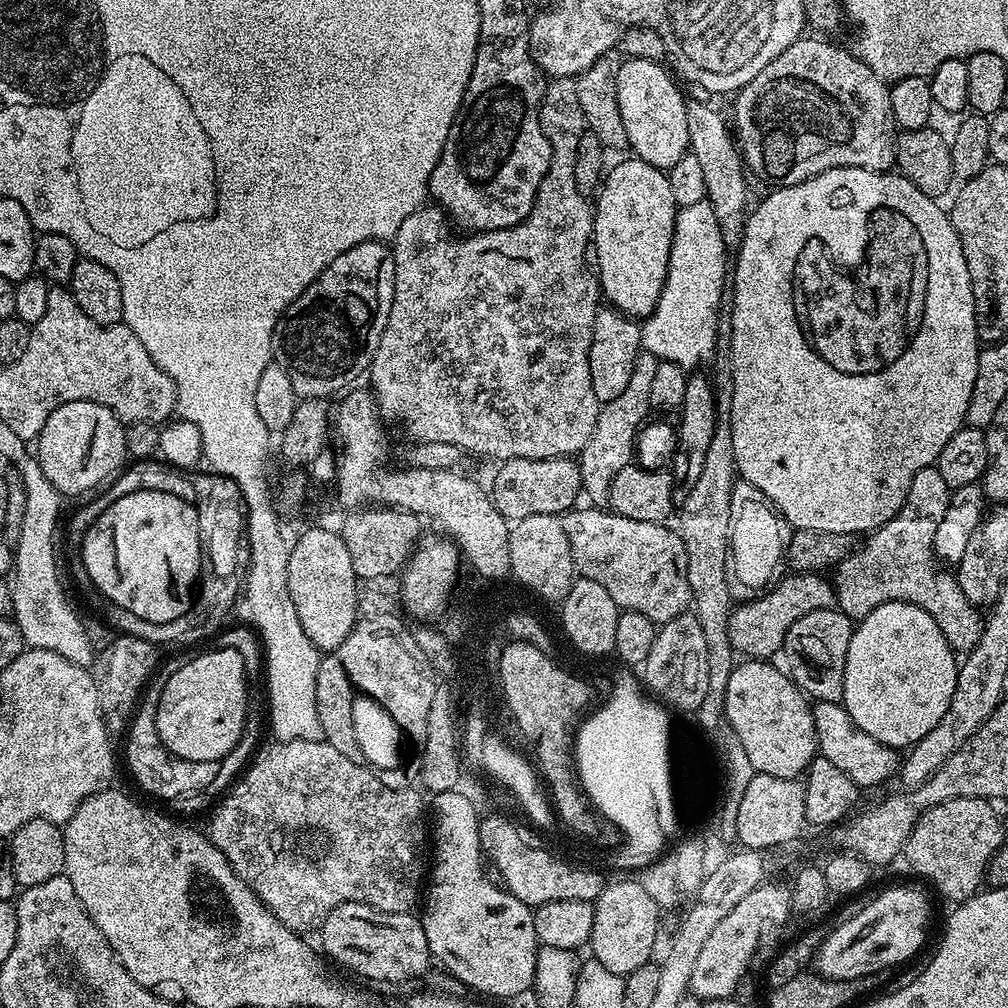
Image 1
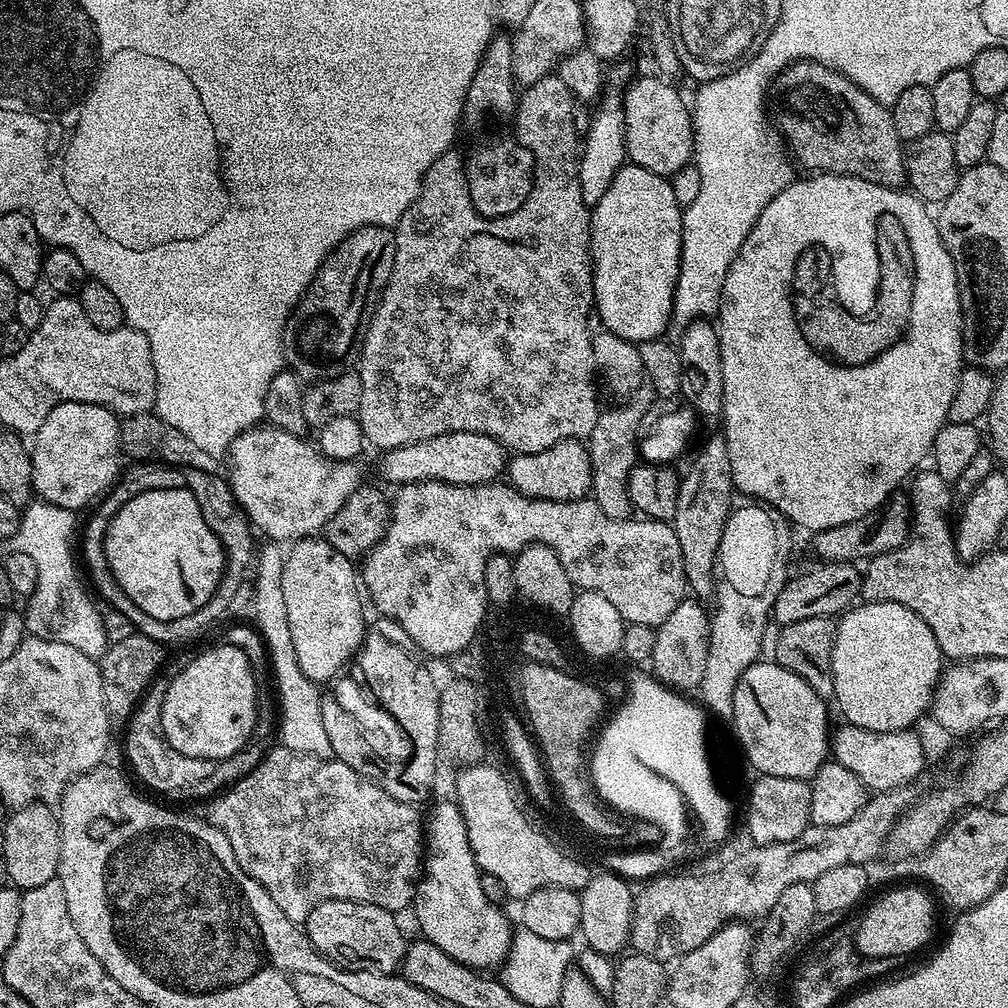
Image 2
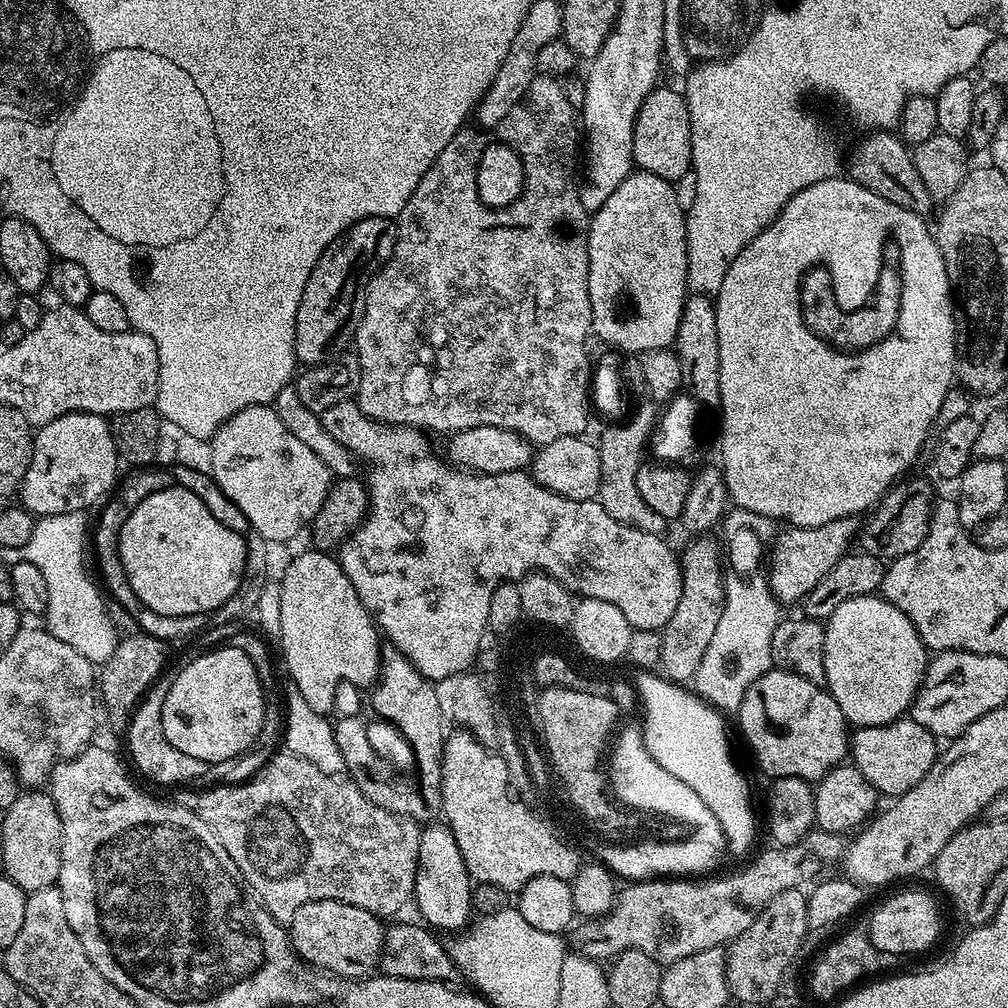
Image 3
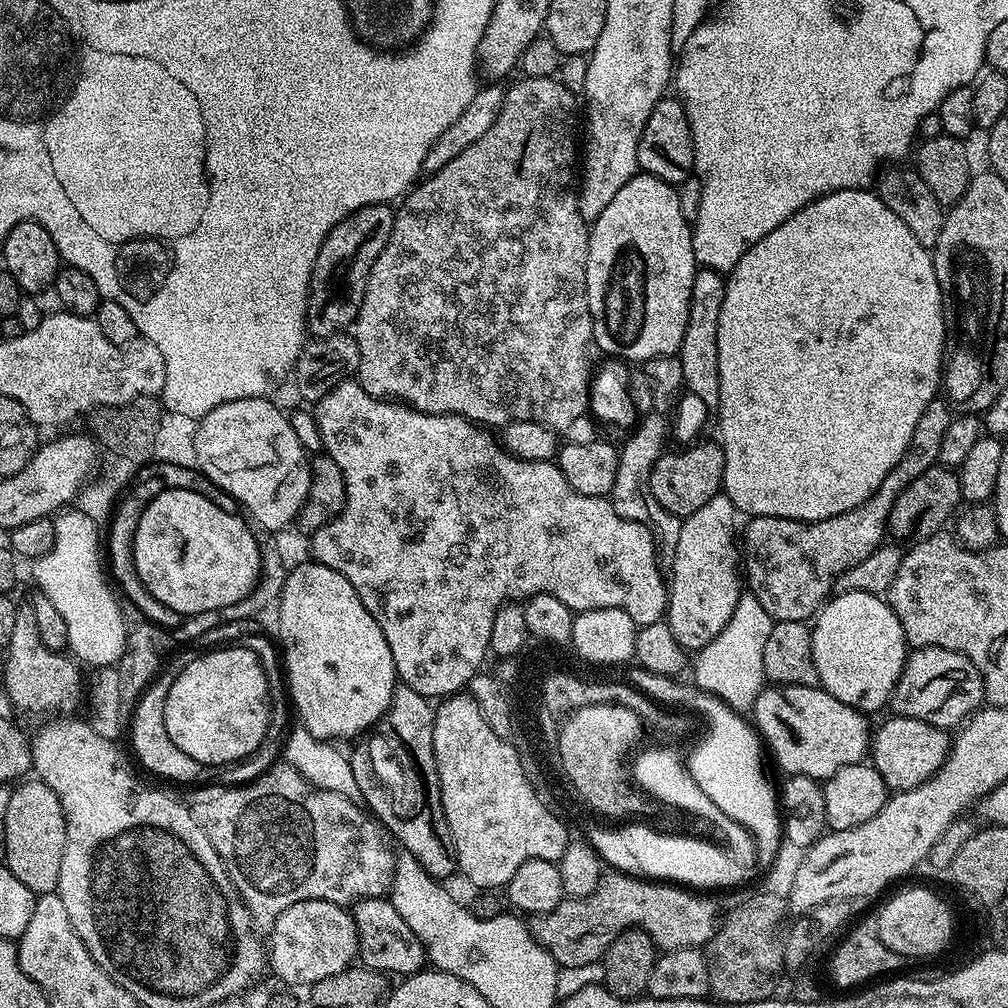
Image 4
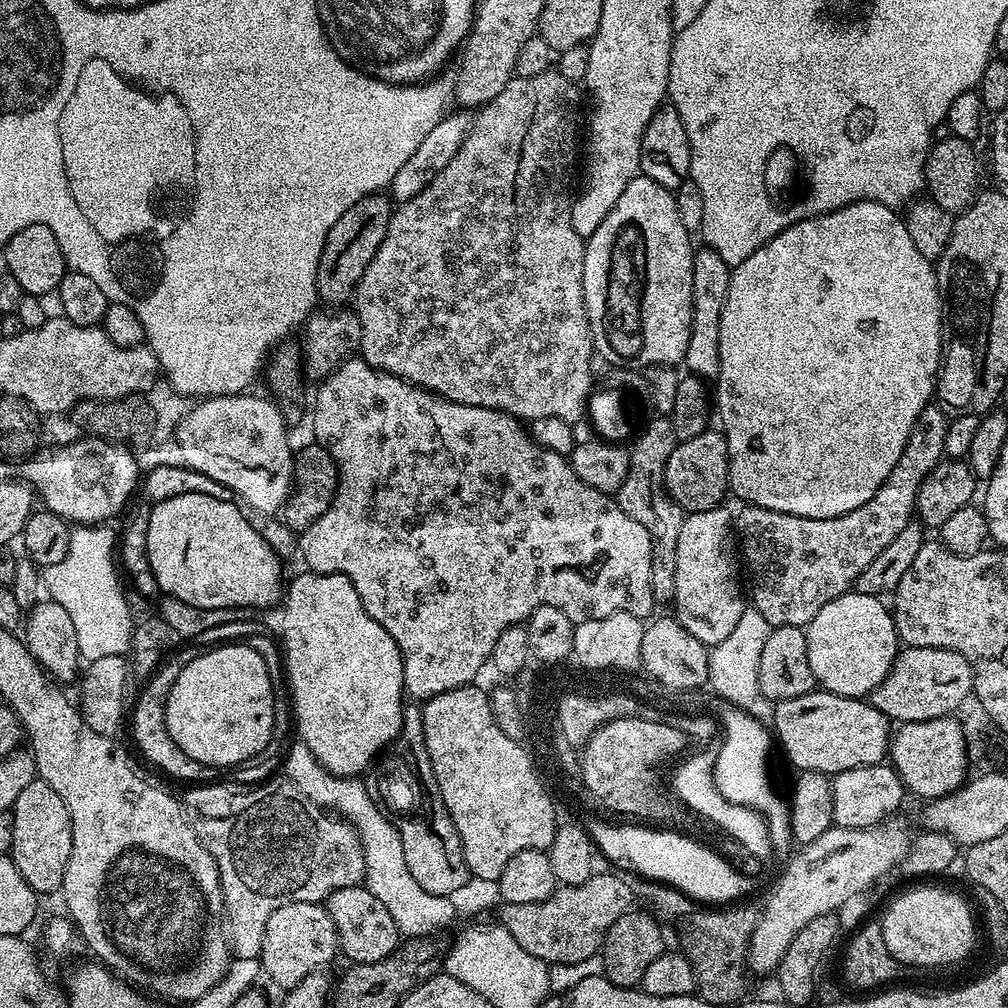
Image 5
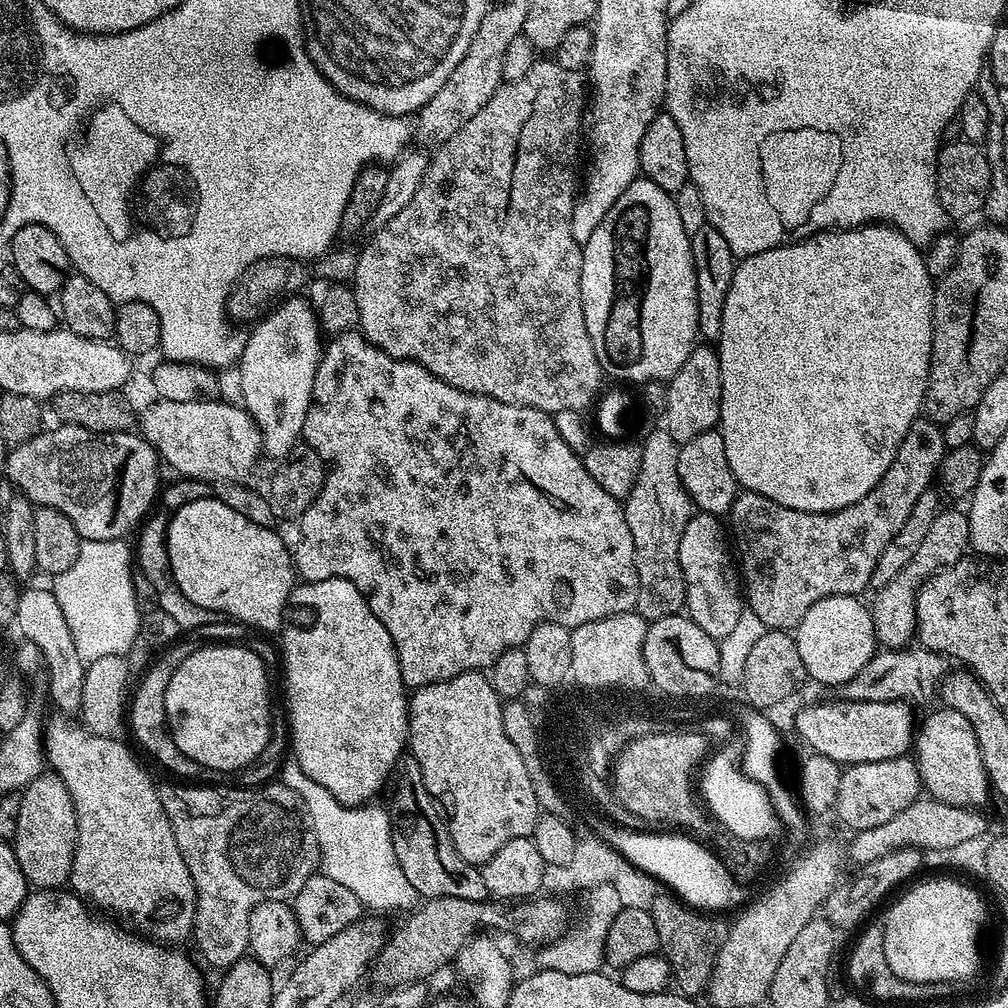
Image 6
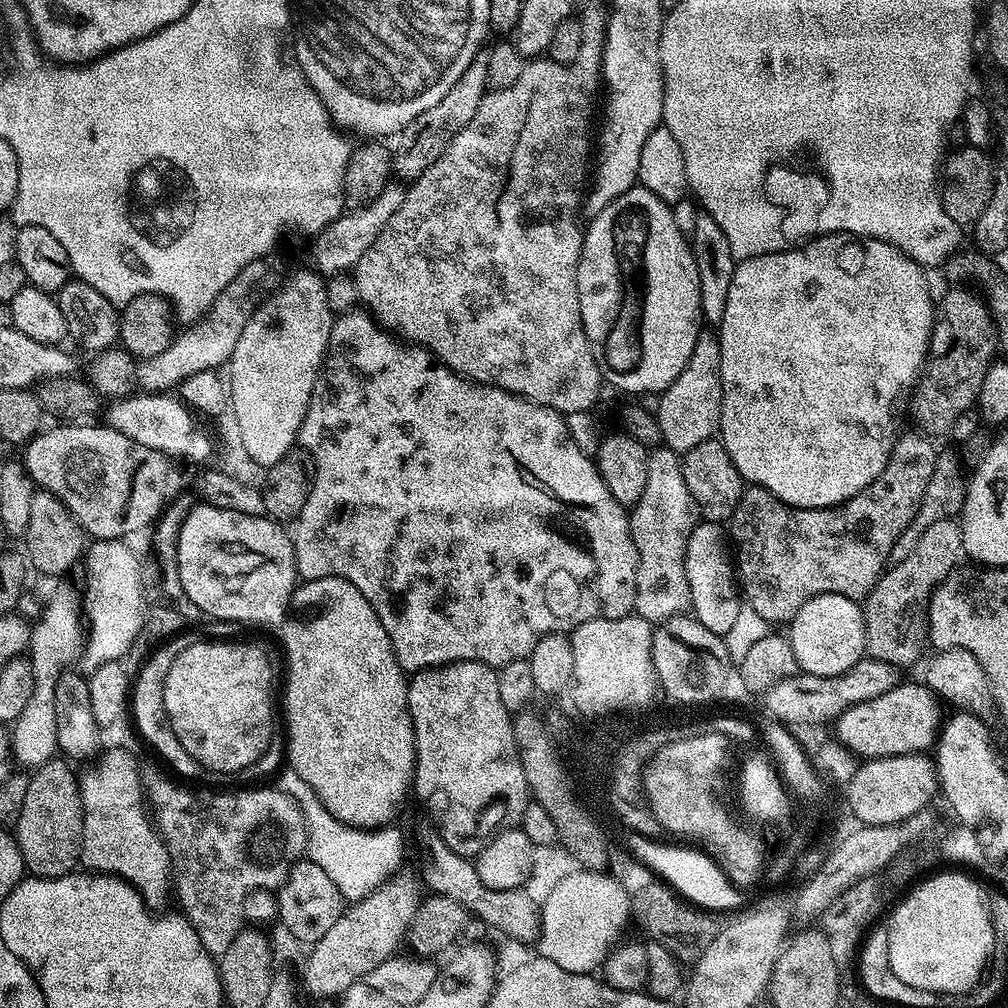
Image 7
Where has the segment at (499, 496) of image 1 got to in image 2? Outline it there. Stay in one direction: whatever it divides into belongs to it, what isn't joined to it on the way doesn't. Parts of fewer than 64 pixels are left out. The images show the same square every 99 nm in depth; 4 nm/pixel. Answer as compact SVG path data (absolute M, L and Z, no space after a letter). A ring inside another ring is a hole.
M584 440L554 442L546 450L513 455L506 465L506 480L524 496L539 500L583 500L592 491L592 463Z

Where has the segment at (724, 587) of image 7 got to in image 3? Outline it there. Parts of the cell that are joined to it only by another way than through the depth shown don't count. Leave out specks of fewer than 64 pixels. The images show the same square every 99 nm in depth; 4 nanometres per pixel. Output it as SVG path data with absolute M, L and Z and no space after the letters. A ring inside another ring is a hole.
M696 538L692 545L680 556L680 569L682 570L682 598L678 598L678 610L666 622L662 629L660 641L660 664L665 677L675 682L691 681L692 675L698 670L698 662L702 662L702 654L706 654L706 646L710 646L710 637L718 627L718 618L722 618L724 605L724 566L722 563L722 548L708 538Z

